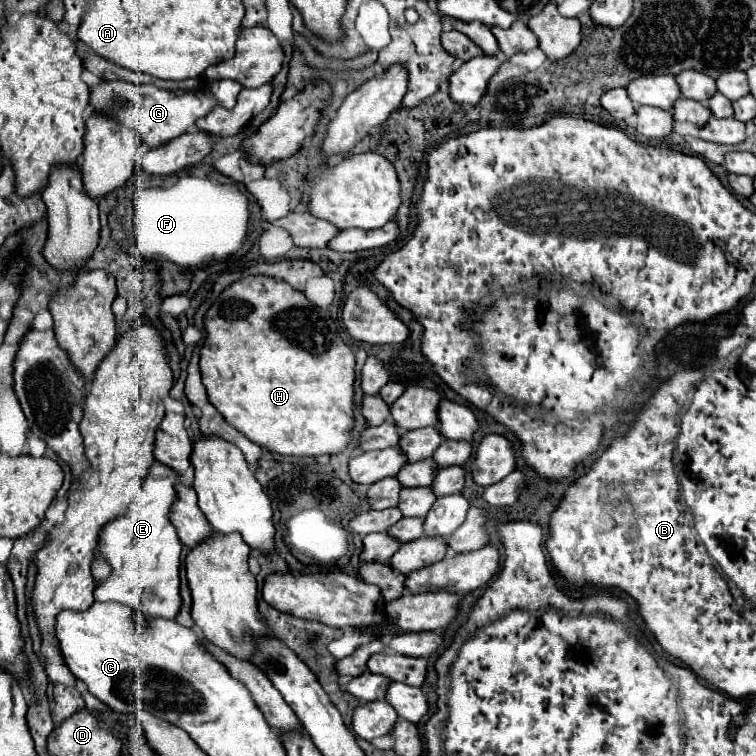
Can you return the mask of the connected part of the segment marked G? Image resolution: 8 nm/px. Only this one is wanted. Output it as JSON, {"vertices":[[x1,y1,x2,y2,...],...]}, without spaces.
{"vertices":[[231,79,213,81,201,91,185,93,171,93,155,85,135,85,129,81,103,81,91,89,91,107,95,113,117,119,117,123,137,131,149,149,157,149,163,143,169,143,171,139,187,133,195,121,205,117,215,105,223,105,227,109,233,107,241,89,243,87]]}

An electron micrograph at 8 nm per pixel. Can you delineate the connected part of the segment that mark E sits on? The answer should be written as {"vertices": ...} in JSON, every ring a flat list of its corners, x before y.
{"vertices":[[155,461,143,479,141,491,129,503,127,511,101,529,99,549,95,555,103,555,111,563,113,575,93,591,95,601,125,603,137,611,139,623,143,623,147,617,173,619,181,607,179,555,183,545,173,523,169,523,171,507,179,499,179,483,183,483,183,479,177,471]]}

